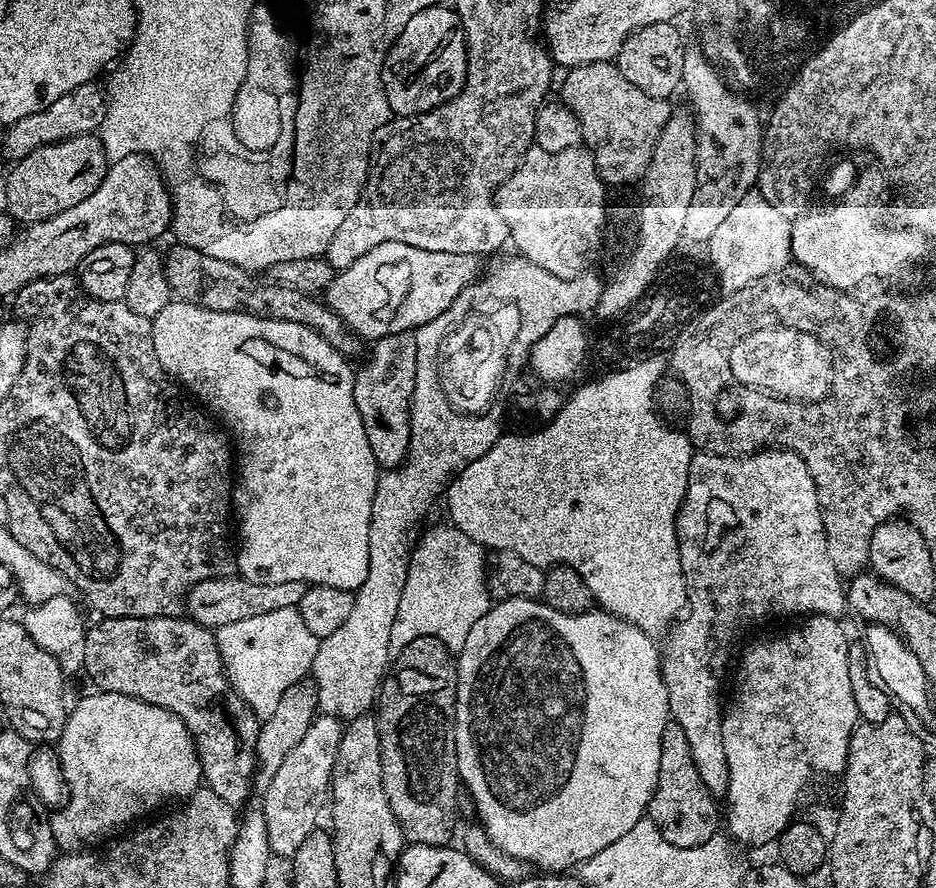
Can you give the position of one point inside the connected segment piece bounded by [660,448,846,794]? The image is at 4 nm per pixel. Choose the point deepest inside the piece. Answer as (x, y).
(752, 544)

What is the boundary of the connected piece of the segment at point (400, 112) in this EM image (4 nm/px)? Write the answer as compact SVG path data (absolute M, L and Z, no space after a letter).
M435 6L414 14L402 34L392 44L382 70L382 86L388 99L388 111L396 116L418 116L428 112L448 100L453 100L468 78L468 54L465 48L464 33L461 32L460 19L451 7Z

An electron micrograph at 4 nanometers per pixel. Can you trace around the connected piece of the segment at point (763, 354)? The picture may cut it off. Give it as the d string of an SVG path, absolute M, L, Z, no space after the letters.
M763 328L737 340L728 352L727 371L737 385L745 389L759 390L781 401L799 402L804 406L823 401L829 395L832 383L832 365L820 343L791 328Z

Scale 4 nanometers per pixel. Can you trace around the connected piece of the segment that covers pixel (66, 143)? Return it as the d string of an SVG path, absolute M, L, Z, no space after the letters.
M96 134L75 136L74 138L66 138L62 142L47 144L26 154L26 158L15 161L9 167L12 169L9 170L8 181L4 184L4 200L20 216L26 215L27 212L36 212L39 208L44 214L61 208L69 208L82 202L82 198L90 198L90 194L94 194L94 190L98 190L98 186L104 180L109 163L108 157L104 154L104 147L100 144L100 137Z

